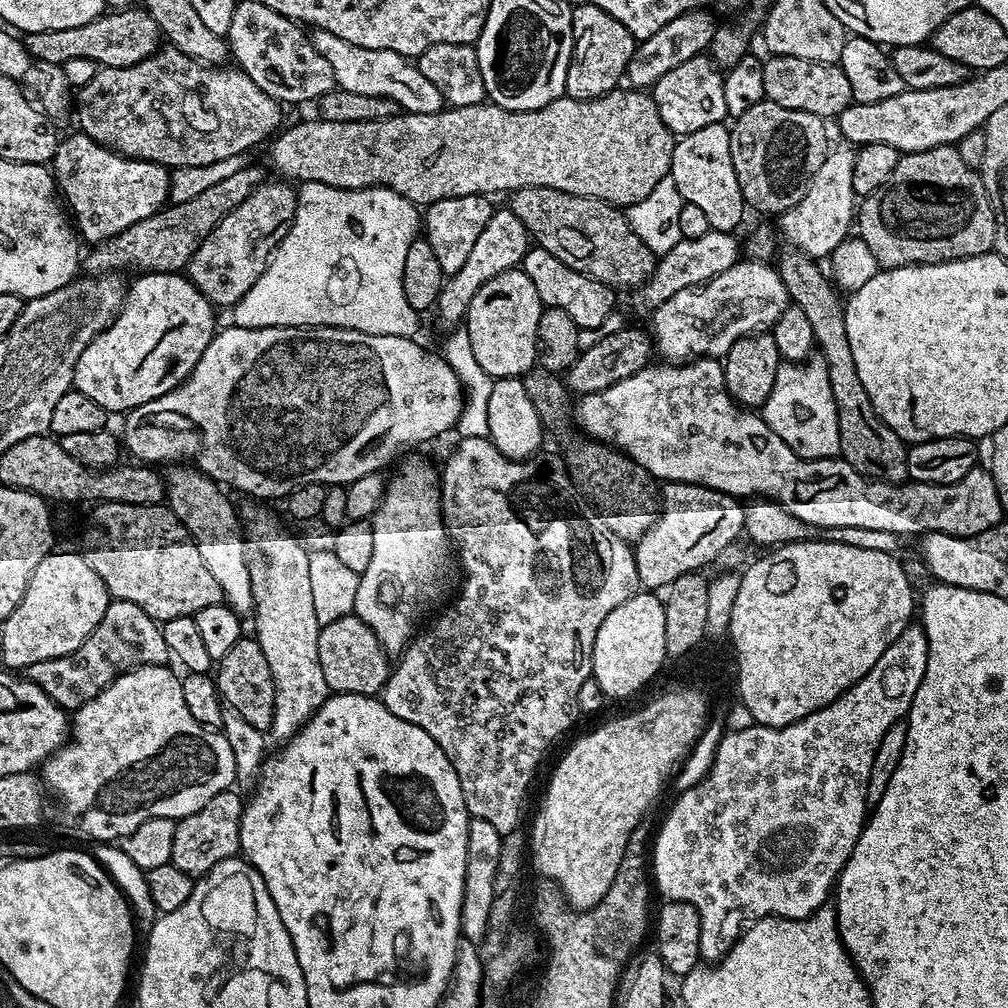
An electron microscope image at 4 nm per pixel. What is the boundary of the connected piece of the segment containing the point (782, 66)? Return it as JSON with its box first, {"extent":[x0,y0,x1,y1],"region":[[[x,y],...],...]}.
{"extent":[762,55,854,118],"region":[[[769,55],[764,60],[762,86],[765,97],[778,105],[823,118],[840,117],[842,110],[846,110],[854,102],[850,82],[839,64],[806,62],[806,58]]]}

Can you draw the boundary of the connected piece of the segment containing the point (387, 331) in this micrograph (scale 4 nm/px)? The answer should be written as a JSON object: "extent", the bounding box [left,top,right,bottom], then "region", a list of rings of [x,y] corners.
{"extent":[230,182,422,337],"region":[[[322,182],[300,184],[294,222],[272,253],[266,270],[234,305],[230,315],[238,328],[345,328],[362,334],[415,337],[421,317],[406,302],[402,266],[406,250],[418,238],[422,212],[389,188],[335,188]]]}

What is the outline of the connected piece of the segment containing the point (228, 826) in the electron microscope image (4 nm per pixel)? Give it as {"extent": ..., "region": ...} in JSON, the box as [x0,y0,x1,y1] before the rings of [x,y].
{"extent":[172,790,245,878],"region":[[[236,790],[214,794],[202,810],[194,810],[194,814],[176,821],[172,864],[178,866],[178,870],[186,870],[186,874],[199,878],[218,866],[218,862],[233,859],[240,852],[240,823],[245,801],[242,796],[240,800],[239,794]]]}

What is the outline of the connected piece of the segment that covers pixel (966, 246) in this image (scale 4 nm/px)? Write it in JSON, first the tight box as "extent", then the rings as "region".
{"extent":[858,144,996,269],"region":[[[950,144],[934,146],[930,150],[922,150],[921,152],[903,153],[898,166],[894,166],[894,174],[890,174],[888,181],[877,192],[871,192],[859,201],[858,228],[859,224],[859,239],[864,240],[866,246],[870,246],[870,254],[874,254],[874,258],[880,263],[881,269],[901,268],[902,266],[910,266],[911,264],[937,264],[938,262],[961,260],[962,258],[970,258],[971,256],[981,256],[982,254],[993,251],[996,247],[996,211],[992,209],[992,203],[984,185],[984,177],[980,175],[977,169],[966,166],[966,162],[962,162],[962,154],[958,154],[956,147]]]}

